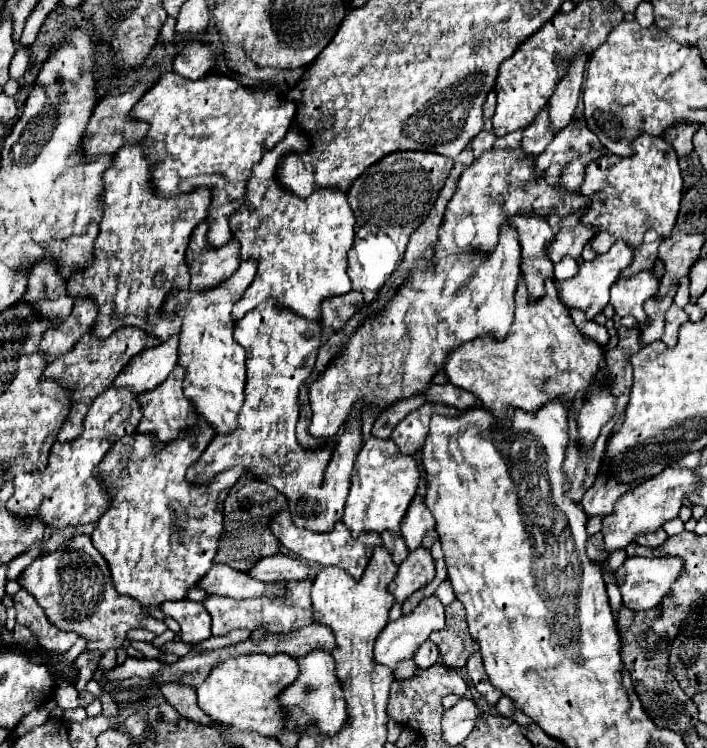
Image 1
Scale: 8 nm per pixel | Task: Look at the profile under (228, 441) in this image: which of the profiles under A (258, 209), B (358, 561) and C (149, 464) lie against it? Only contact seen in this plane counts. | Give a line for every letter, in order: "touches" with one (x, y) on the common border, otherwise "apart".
A: touches (281, 305)
B: touches (309, 528)
C: touches (216, 473)

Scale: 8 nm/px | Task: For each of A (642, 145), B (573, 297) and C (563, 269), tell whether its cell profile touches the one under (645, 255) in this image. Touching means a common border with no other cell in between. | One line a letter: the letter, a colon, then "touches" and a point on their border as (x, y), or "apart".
A: touches (646, 231)
B: touches (629, 264)
C: apart

